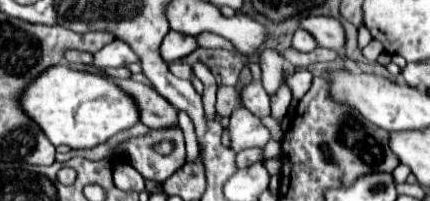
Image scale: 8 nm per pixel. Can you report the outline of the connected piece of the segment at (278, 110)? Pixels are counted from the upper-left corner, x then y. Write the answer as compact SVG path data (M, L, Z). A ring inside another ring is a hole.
M282 78L282 86L272 94L272 116L282 120L286 110L288 110L290 100L292 100L292 92L290 92L290 88L286 84L286 78Z

